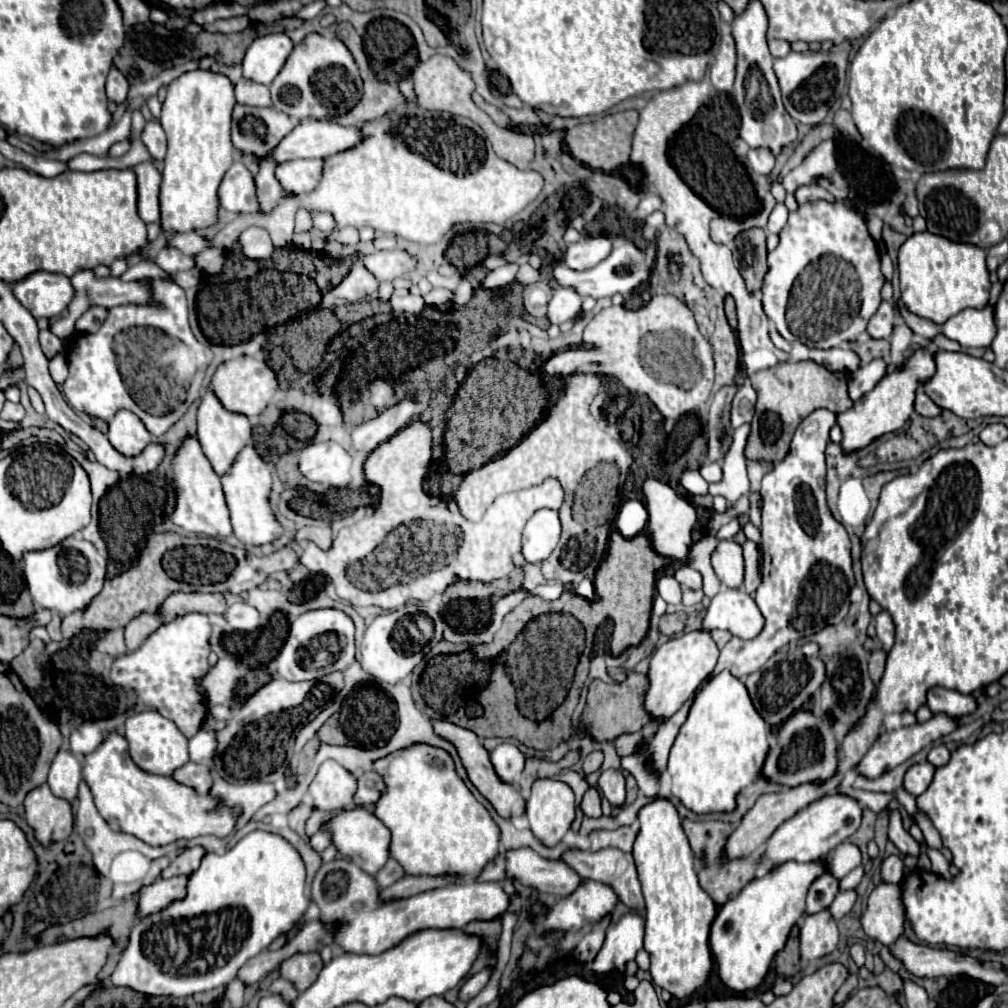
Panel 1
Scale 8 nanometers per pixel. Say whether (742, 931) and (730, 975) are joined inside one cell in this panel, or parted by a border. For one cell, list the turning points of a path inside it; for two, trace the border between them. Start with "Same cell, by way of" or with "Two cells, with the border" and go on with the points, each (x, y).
Same cell, by way of (745, 954)

